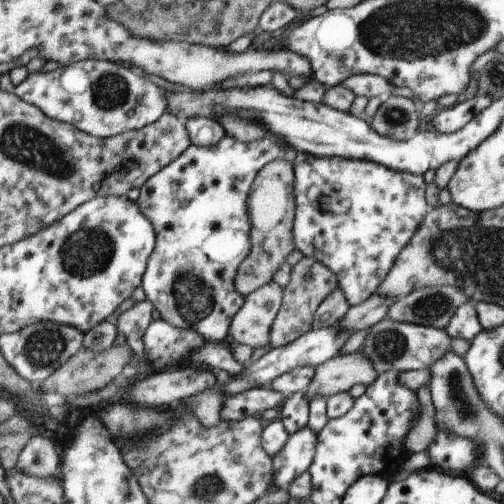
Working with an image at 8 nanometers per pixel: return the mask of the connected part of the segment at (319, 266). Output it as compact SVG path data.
M303 257L292 266L290 282L283 288L282 304L272 324L272 330L270 330L272 349L286 346L310 331L312 322L314 322L314 312L336 288L340 289L338 278L319 260Z

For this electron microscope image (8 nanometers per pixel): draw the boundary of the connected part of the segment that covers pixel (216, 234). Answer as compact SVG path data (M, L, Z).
M272 132L253 142L240 142L226 133L224 140L214 146L190 145L176 161L139 188L137 205L156 231L156 248L149 258L142 288L161 319L168 324L176 328L192 328L208 342L222 343L226 338L234 316L245 304L244 296L236 290L235 276L250 250L252 226L246 200L258 171L282 156L280 144Z

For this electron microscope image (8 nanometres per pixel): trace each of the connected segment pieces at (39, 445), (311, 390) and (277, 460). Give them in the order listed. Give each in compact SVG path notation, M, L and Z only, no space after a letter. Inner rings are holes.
M36 433L22 449L16 468L38 478L61 476L62 457L50 439Z
M361 349L353 353L338 354L316 367L314 380L305 392L306 400L340 394L350 390L354 384L370 386L377 376L374 364L362 354Z
M310 426L300 428L289 435L282 450L273 457L272 482L276 488L287 490L288 486L310 468L315 455L317 435Z

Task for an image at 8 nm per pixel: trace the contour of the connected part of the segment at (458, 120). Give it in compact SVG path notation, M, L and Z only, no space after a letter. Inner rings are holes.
M480 92L474 98L459 100L452 108L444 108L436 111L432 118L432 124L440 134L450 134L464 128L471 120L474 120L482 110L486 110L494 102L492 96Z

